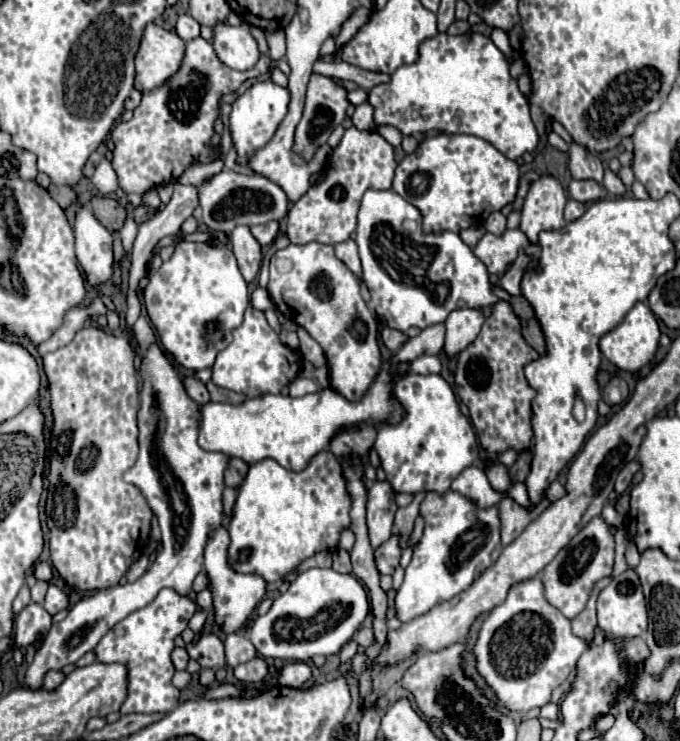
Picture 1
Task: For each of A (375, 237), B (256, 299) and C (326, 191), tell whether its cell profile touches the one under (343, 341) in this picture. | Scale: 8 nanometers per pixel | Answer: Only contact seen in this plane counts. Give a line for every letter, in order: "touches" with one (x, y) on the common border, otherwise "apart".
A: touches (372, 311)
B: touches (270, 297)
C: touches (312, 240)

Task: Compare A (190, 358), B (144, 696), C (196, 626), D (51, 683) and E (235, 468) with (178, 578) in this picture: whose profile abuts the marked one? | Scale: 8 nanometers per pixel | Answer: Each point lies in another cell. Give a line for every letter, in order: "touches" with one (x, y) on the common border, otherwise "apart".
A: touches (166, 353)
B: touches (141, 608)
C: apart
D: touches (47, 673)
E: touches (225, 471)

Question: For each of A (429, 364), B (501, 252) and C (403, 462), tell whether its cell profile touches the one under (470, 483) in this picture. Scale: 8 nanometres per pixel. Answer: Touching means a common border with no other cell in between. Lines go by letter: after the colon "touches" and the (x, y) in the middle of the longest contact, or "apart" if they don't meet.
A: apart
B: apart
C: touches (459, 473)

